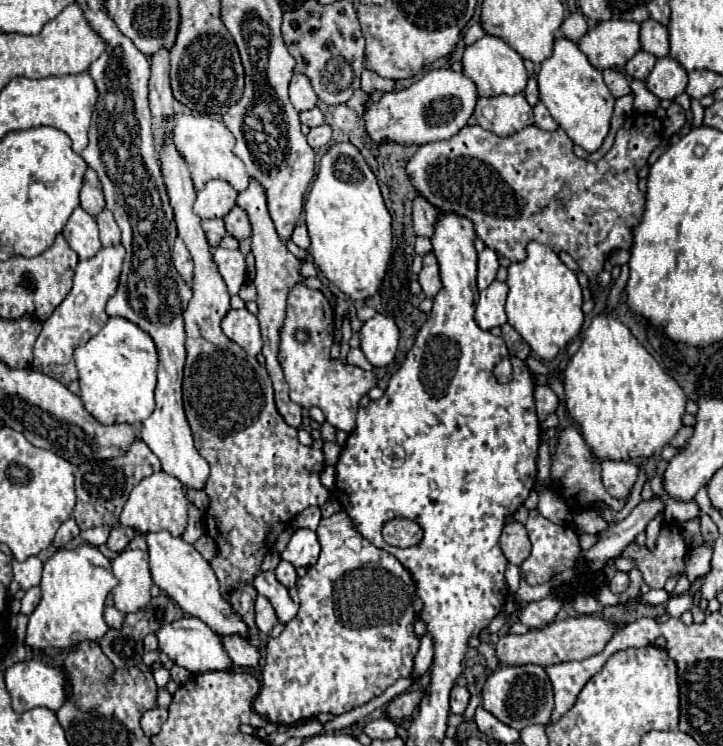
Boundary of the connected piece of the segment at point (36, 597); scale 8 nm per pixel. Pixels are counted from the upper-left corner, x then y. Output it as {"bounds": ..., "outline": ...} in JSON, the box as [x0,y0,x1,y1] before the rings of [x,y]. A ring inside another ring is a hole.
{"bounds":[21,586,41,616],"outline":[[[39,586],[29,588],[29,590],[25,592],[23,600],[21,600],[21,614],[29,616],[29,614],[31,614],[31,612],[37,608],[39,600],[41,600],[41,590],[39,590]]]}

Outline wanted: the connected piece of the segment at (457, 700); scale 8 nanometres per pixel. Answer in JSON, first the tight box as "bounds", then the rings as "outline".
{"bounds":[451,686,471,714],"outline":[[[455,686],[451,690],[451,712],[453,714],[463,714],[467,704],[469,704],[469,698],[471,698],[471,694],[465,686]]]}

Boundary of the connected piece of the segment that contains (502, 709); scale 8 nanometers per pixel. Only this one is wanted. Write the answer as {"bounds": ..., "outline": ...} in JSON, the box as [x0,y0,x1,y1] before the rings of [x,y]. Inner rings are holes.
{"bounds":[483,666,553,730],"outline":[[[503,666],[487,678],[483,686],[483,706],[497,720],[501,720],[507,726],[513,726],[515,730],[521,730],[527,724],[547,724],[553,712],[553,686],[543,666]]]}

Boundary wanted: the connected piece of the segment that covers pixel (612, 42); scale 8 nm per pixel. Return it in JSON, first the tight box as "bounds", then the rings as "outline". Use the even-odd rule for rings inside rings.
{"bounds":[577,20,639,70],"outline":[[[607,20],[589,30],[577,44],[599,70],[623,68],[639,50],[639,24]]]}

